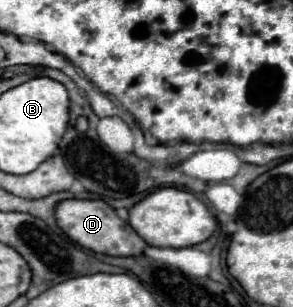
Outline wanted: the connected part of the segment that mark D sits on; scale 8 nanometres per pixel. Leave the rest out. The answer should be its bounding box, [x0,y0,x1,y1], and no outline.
[55,200,147,256]

